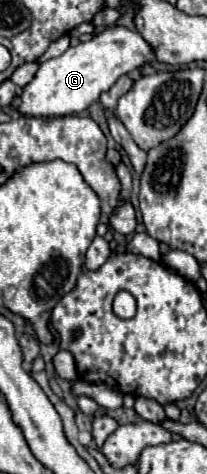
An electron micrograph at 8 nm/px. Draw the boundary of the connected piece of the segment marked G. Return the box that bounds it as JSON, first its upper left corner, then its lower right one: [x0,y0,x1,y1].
[18,26,156,116]

